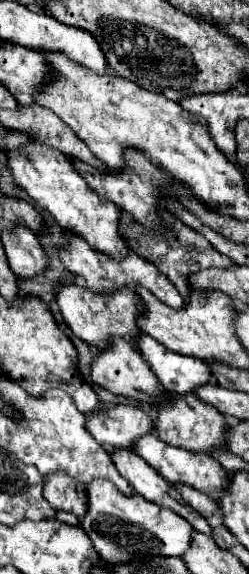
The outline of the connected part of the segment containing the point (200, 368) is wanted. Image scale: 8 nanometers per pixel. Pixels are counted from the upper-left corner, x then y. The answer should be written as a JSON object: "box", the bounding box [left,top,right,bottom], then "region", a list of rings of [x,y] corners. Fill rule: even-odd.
{"box":[136,333,212,393],"region":[[[146,333],[136,339],[136,347],[144,361],[148,361],[152,373],[156,373],[158,381],[170,393],[194,393],[198,385],[208,383],[212,377],[204,361],[196,361],[196,357],[180,357],[180,353],[164,349],[164,345],[152,341]]]}

